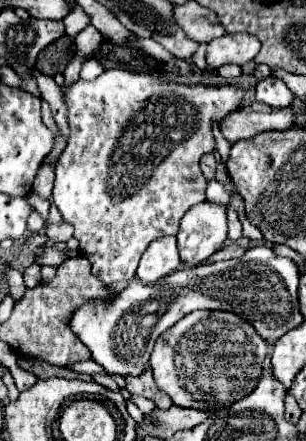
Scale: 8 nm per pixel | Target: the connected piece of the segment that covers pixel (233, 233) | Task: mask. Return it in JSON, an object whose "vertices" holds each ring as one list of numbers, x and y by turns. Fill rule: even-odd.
{"vertices":[[228,207,228,237,232,241,236,241,236,239,242,237,242,223,238,219,238,213,232,207]]}

